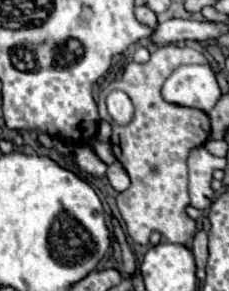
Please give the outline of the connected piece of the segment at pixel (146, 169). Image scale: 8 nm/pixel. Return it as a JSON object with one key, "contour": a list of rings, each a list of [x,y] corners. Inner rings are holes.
{"contour":[[[159,46],[151,54],[151,60],[145,64],[129,62],[119,80],[113,80],[99,94],[99,114],[105,122],[111,124],[111,148],[115,158],[123,164],[131,178],[129,190],[117,196],[117,208],[125,220],[127,236],[135,244],[149,244],[153,230],[161,232],[171,244],[189,244],[195,234],[195,222],[185,214],[189,206],[187,194],[187,156],[193,148],[207,142],[209,136],[209,118],[205,112],[195,108],[181,108],[167,104],[161,96],[161,86],[169,74],[183,64],[207,64],[209,60],[195,48],[189,46]],[[111,90],[123,90],[133,106],[135,116],[127,126],[119,126],[107,114],[105,98]]]}

